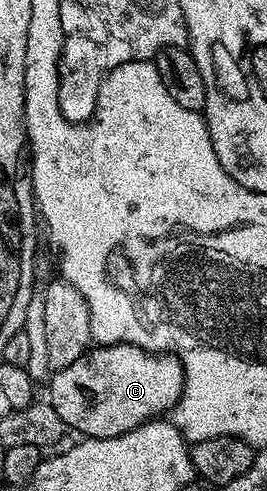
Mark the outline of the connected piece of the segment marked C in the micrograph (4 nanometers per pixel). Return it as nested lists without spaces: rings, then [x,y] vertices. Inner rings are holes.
[[[111,343],[94,345],[83,358],[72,361],[72,365],[59,367],[50,375],[48,401],[56,414],[60,416],[63,428],[79,431],[79,436],[87,439],[103,439],[104,437],[120,437],[120,433],[128,433],[149,419],[165,416],[178,404],[184,385],[182,363],[175,355],[145,351],[133,347],[131,343]]]

